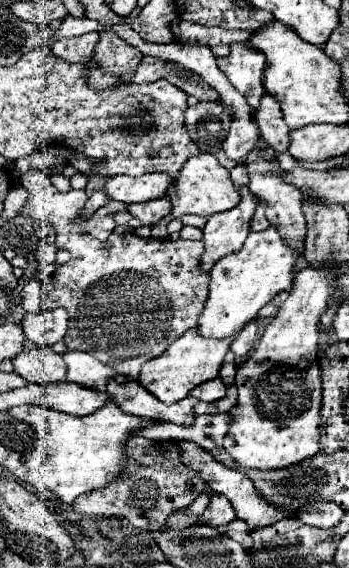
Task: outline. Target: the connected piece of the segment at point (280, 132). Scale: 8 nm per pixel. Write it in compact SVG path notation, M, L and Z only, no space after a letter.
M263 95L261 107L257 109L255 119L259 121L261 135L277 153L283 153L289 149L289 143L291 143L289 131L291 129L285 125L281 111L279 111L279 103L271 95Z

